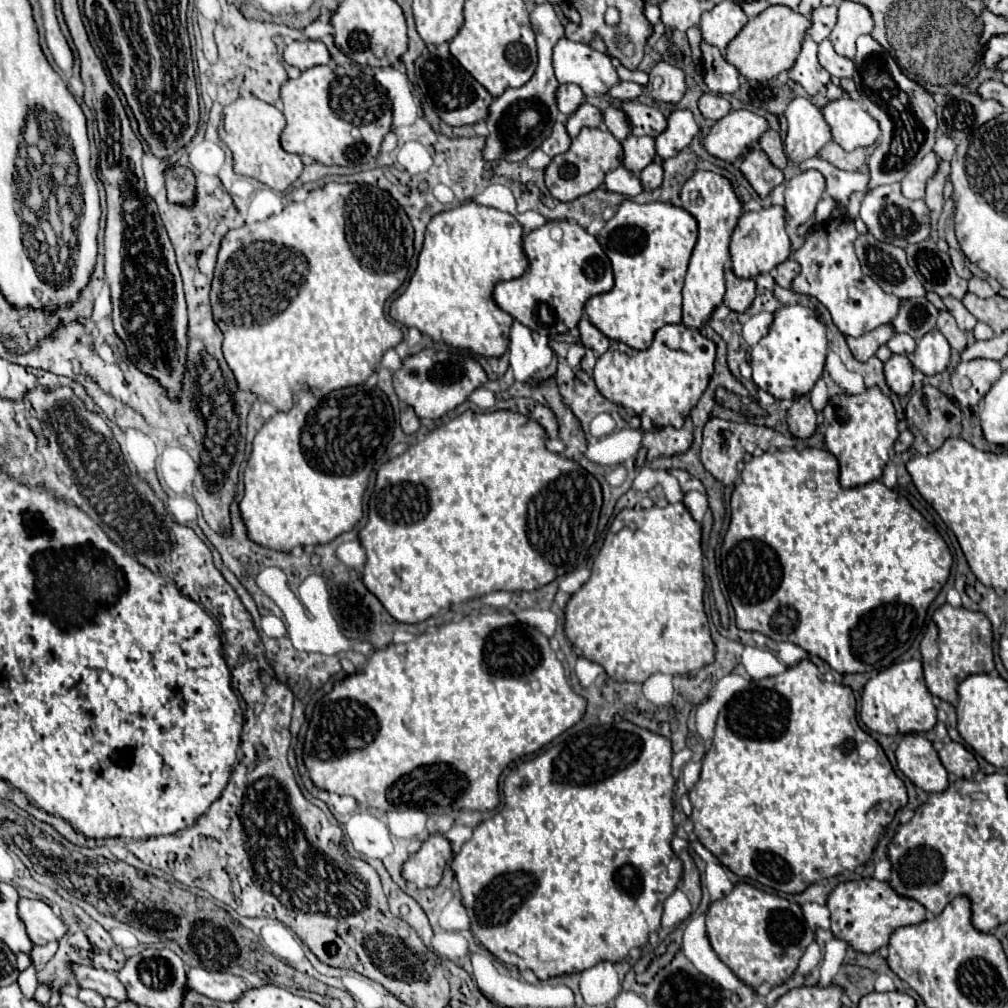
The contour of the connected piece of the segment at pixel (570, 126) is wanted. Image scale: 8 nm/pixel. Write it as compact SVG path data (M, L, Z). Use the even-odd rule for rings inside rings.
M584 102L584 104L580 104L580 108L578 108L572 116L568 116L568 120L566 120L566 130L568 130L568 134L574 138L584 126L596 128L596 126L600 126L600 122L602 122L600 110L598 110L596 106L592 106L592 104Z

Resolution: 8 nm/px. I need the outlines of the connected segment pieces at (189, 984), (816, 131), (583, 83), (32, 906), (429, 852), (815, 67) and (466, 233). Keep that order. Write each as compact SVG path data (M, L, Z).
M190 968L186 974L186 990L198 992L212 1000L232 1002L246 990L246 984L226 972L208 972L204 968Z
M794 98L784 116L788 120L784 148L790 162L800 164L802 160L816 156L818 150L832 140L820 110L808 98Z
M566 36L554 46L554 70L560 84L578 84L586 96L606 94L618 82L610 58L588 44L572 42Z
M20 898L18 914L26 926L30 940L36 946L60 940L66 934L64 922L52 912L52 908L38 898Z
M432 834L424 840L422 848L408 862L404 862L402 878L418 888L434 888L442 880L442 870L450 856L450 842L440 834Z
M806 36L794 66L788 70L788 78L798 82L808 94L824 94L826 82L830 82L830 74L816 60L816 50L818 44Z
M464 202L434 216L426 228L424 248L406 290L392 302L390 318L418 328L440 344L502 358L514 318L494 304L492 290L502 280L514 280L528 268L522 252L522 228L508 212Z

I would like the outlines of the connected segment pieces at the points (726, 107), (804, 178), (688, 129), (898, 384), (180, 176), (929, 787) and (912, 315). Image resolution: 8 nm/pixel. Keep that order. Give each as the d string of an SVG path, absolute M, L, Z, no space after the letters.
M706 92L698 100L698 108L700 108L700 112L702 112L704 118L716 122L718 118L722 118L722 116L726 116L730 112L730 102L724 100L720 94Z
M806 170L786 182L786 224L792 228L798 228L802 222L806 222L824 192L824 178L818 170Z
M674 110L668 116L668 126L656 138L656 154L666 160L686 148L698 134L698 124L690 110Z
M892 354L892 358L888 362L884 362L886 384L898 396L904 396L904 394L910 392L910 388L912 388L912 372L914 372L912 362L906 356Z
M182 166L170 168L166 172L166 188L170 202L190 202L194 198L194 174Z
M906 734L902 738L896 748L896 764L900 772L926 794L944 792L948 786L948 772L942 766L938 752L932 742L920 734Z
M906 298L900 300L900 310L892 320L894 332L906 332L916 342L922 334L936 328L938 310L926 298Z

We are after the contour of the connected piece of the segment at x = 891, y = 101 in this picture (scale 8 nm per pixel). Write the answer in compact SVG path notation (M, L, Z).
M862 36L856 44L858 52L854 84L858 94L862 94L860 104L880 124L880 140L868 158L868 188L876 188L880 184L900 182L904 174L932 150L936 132L936 102L928 90L924 90L918 82L910 80L900 70L894 56L884 50L872 36Z

